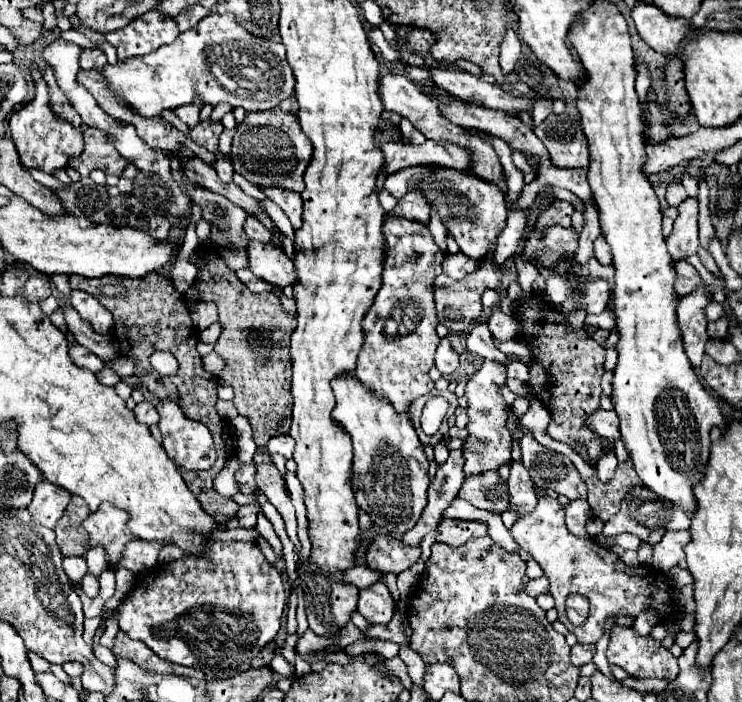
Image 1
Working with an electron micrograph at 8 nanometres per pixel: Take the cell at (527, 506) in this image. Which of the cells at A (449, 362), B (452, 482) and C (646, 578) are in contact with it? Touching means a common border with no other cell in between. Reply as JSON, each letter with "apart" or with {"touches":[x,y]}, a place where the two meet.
{"A":"apart","B":"apart","C":{"touches":[531,512]}}

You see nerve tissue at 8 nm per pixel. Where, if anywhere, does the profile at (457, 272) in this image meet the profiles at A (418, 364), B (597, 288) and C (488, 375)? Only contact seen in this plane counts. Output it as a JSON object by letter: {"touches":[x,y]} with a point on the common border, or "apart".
{"A":{"touches":[442,265]},"B":"apart","C":"apart"}

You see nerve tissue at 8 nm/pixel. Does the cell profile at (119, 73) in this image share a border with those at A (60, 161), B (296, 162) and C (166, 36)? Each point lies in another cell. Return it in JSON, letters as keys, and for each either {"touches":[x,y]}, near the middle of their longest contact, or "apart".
{"A":"apart","B":{"touches":[272,107]},"C":{"touches":[149,52]}}

